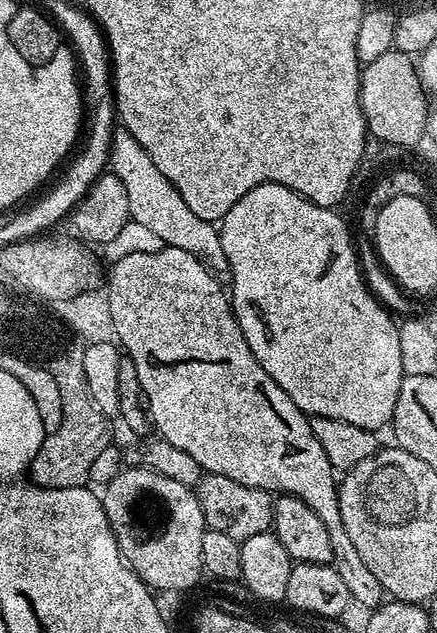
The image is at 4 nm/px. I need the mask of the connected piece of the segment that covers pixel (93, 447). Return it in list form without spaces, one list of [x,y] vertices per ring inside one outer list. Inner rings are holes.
[[[84,397],[82,401],[83,406],[77,407],[72,414],[71,411],[63,414],[61,428],[57,428],[57,432],[44,437],[41,448],[29,467],[29,478],[34,485],[45,488],[87,486],[93,460],[107,446],[112,445],[112,423],[93,404],[91,398]]]

